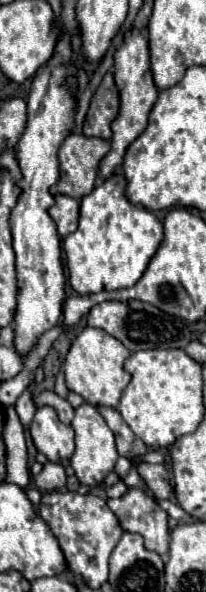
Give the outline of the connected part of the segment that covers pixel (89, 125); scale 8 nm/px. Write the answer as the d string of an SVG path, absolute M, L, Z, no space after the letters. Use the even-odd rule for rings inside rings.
M107 73L93 95L87 119L83 123L83 135L111 139L111 121L119 111L119 93L113 83L113 75Z

